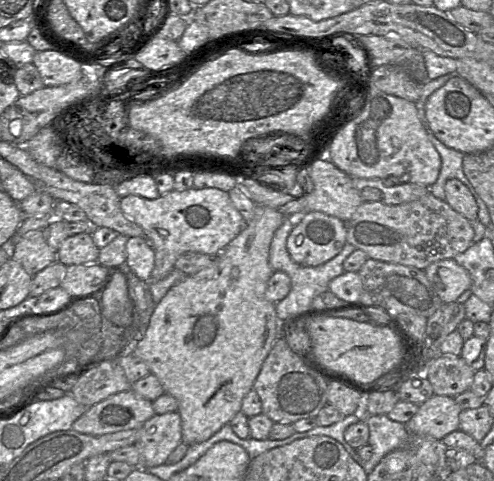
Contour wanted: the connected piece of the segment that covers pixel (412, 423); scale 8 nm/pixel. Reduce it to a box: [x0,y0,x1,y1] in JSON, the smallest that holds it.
[405,395,461,441]

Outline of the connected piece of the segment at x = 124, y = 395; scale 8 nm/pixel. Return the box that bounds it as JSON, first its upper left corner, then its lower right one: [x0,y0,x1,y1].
[71,390,155,436]

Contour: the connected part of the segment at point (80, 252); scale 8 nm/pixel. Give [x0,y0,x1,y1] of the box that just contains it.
[57,233,99,266]

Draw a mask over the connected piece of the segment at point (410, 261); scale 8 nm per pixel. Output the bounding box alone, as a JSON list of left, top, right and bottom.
[346,192,474,270]

